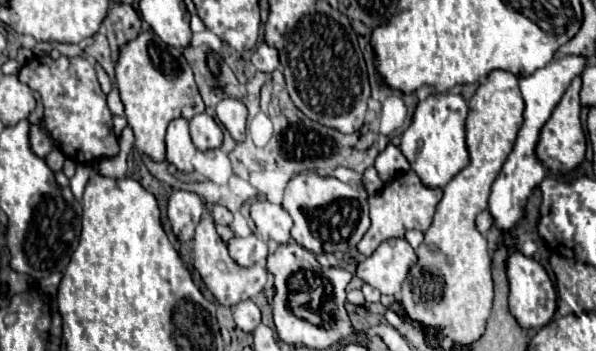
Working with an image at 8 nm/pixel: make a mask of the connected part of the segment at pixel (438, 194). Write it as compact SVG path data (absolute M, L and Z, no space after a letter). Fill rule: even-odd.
M406 171L404 175L396 177L392 183L388 183L380 193L372 195L368 199L370 205L370 229L366 231L366 235L362 237L362 241L358 243L358 251L362 255L372 255L378 245L390 237L404 237L404 233L408 229L418 229L418 231L428 231L428 227L432 225L434 213L436 213L436 205L442 199L442 189L428 189L420 183L418 175L414 171Z

